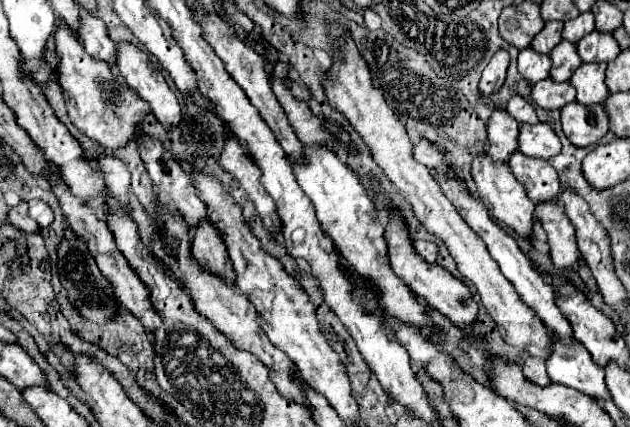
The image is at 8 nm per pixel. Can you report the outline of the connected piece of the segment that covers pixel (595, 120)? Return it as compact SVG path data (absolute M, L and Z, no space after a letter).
M572 101L562 107L562 129L576 147L598 143L608 133L608 115L602 103L582 105Z

